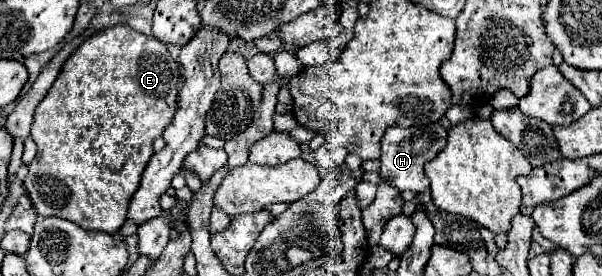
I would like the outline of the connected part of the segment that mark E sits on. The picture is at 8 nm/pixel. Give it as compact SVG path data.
M116 24L88 38L64 64L54 86L38 104L32 124L32 138L38 146L36 158L28 164L24 188L30 194L38 216L66 218L86 230L116 234L128 212L140 176L154 154L152 144L162 136L178 110L180 66L168 48L154 36L140 34L128 24Z

